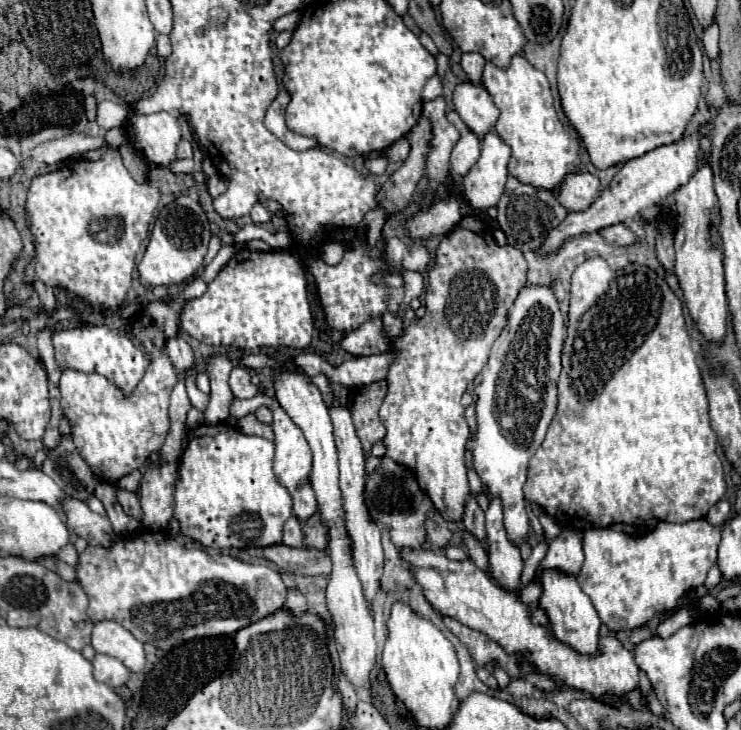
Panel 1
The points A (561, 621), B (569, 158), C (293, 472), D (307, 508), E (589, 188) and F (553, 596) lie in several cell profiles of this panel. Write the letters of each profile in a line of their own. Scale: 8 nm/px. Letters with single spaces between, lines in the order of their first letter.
A F
B
C
D
E

